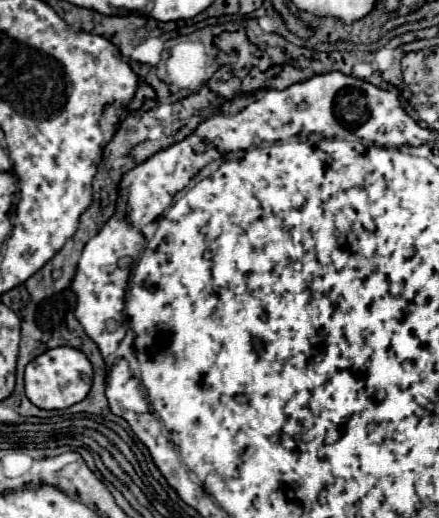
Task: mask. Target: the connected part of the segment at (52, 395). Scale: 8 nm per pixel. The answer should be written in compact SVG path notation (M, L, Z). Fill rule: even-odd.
M56 347L38 355L26 365L24 389L26 397L40 409L66 409L80 403L92 387L92 365L86 355L72 347Z

